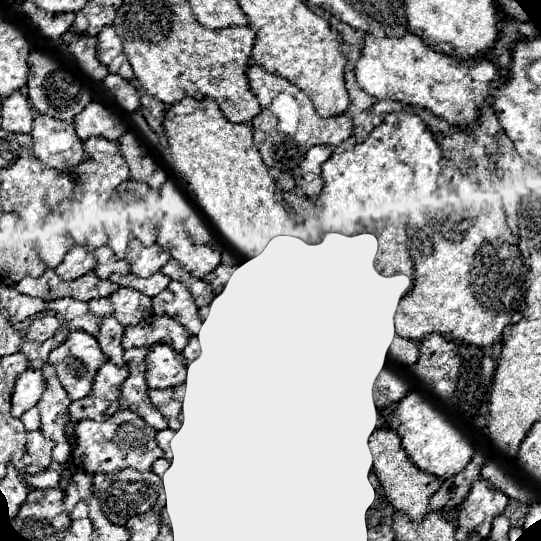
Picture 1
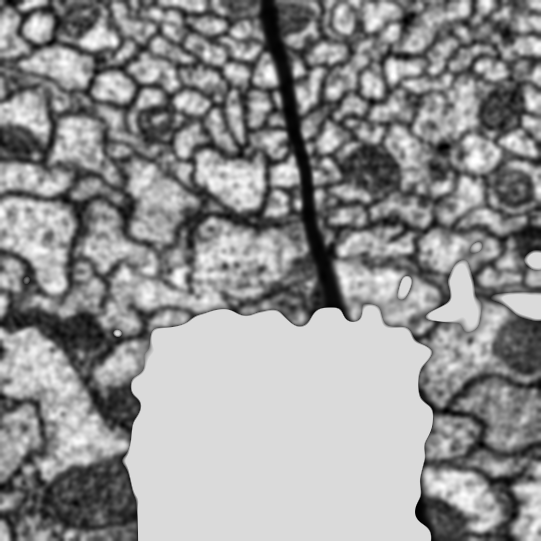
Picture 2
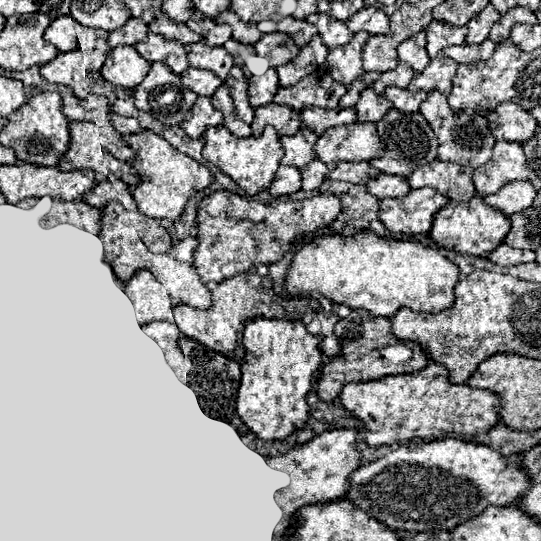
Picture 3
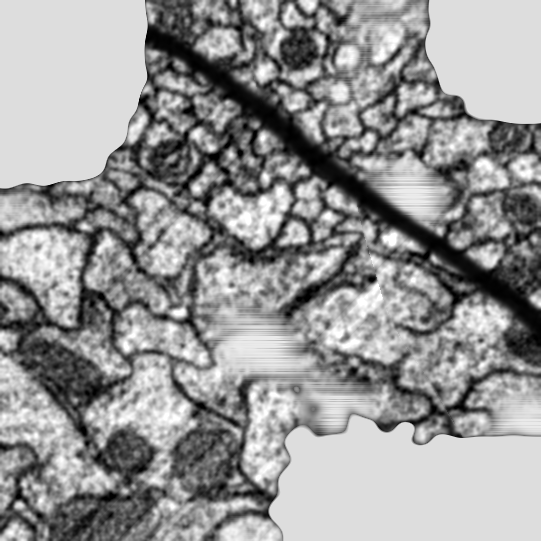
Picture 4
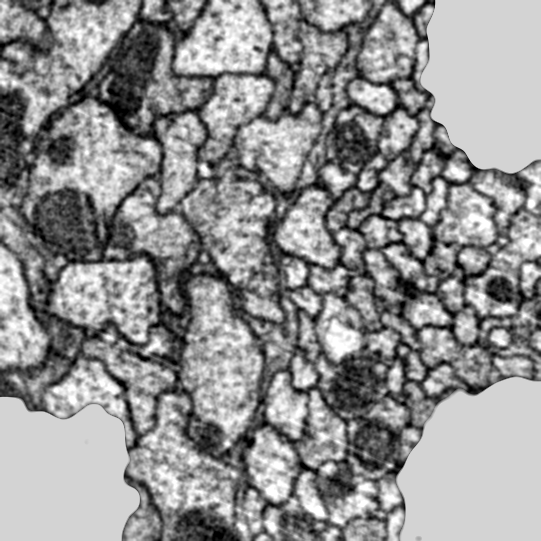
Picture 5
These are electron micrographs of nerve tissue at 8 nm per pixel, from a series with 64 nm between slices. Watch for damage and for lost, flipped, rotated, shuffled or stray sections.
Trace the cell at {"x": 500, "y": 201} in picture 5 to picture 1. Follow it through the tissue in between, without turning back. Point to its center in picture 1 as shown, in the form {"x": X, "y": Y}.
{"x": 122, "y": 440}

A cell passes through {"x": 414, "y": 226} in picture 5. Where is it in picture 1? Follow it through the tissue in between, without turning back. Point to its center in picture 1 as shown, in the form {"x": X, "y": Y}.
{"x": 165, "y": 367}

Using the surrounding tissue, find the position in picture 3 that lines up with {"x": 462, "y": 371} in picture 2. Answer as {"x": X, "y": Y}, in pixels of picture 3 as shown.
{"x": 486, "y": 344}

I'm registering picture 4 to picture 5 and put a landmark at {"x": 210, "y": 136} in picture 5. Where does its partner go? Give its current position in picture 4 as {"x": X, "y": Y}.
{"x": 138, "y": 301}

